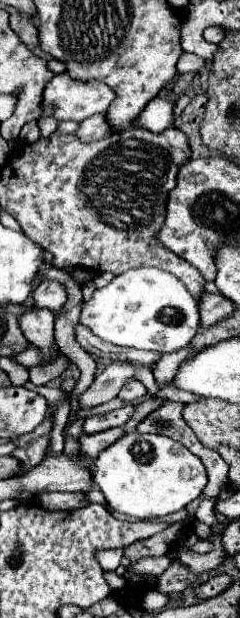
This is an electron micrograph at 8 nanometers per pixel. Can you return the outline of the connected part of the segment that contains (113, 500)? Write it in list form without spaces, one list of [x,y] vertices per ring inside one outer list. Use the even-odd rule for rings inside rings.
[[[134,431],[122,435],[116,443],[100,451],[98,459],[94,461],[94,483],[100,487],[100,491],[106,497],[106,503],[114,511],[130,515],[134,519],[152,519],[152,517],[164,517],[168,513],[180,511],[190,501],[194,501],[206,485],[206,467],[182,443],[164,435],[142,435]]]

